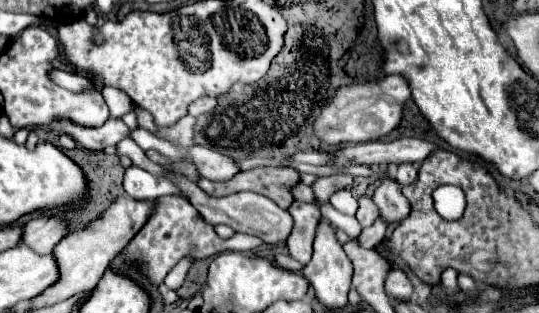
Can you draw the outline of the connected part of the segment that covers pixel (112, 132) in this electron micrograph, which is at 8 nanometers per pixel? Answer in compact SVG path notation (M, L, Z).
M62 118L62 120L58 120L58 122L54 124L54 128L56 128L60 134L72 136L78 146L82 146L82 148L86 148L86 150L92 150L92 152L104 150L104 148L110 146L110 144L118 144L118 142L120 142L122 138L126 138L128 132L130 132L130 128L128 128L124 122L112 120L112 118L110 118L106 124L98 126L98 128L84 128L84 126L80 126L80 124L70 122L70 120L64 122L64 118Z

